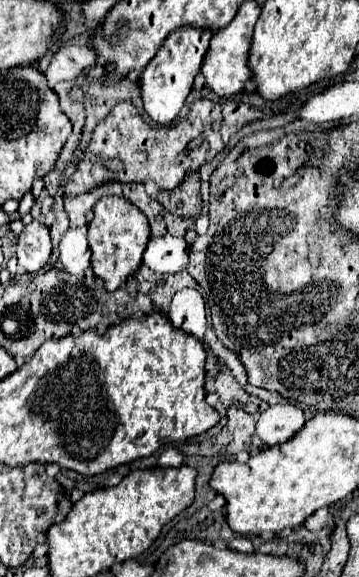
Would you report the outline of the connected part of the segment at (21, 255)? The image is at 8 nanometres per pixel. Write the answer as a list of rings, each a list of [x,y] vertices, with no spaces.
[[[32,221],[24,227],[24,231],[18,235],[18,267],[22,267],[28,273],[34,273],[42,269],[52,253],[52,241],[48,227],[40,225],[38,221]]]

